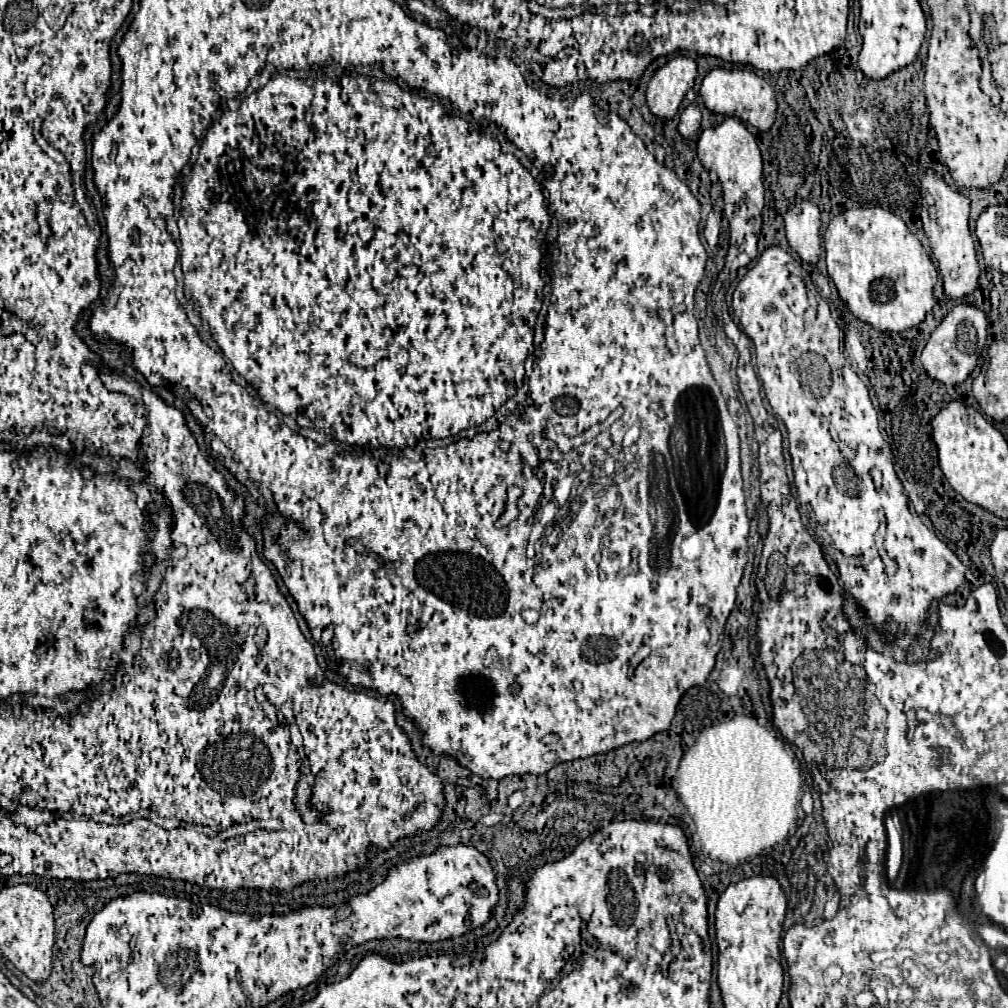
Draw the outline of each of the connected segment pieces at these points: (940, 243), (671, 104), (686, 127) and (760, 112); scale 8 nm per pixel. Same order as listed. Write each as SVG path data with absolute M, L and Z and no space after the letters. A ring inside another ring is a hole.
M927 170L921 178L923 184L923 228L931 244L933 258L937 260L939 274L943 278L943 290L945 296L951 300L961 300L969 294L973 294L979 286L979 262L975 254L973 236L969 232L969 198L965 194L959 194L957 190L951 190L945 180L935 174L933 170Z
M677 56L661 66L647 86L647 106L659 118L673 118L685 94L693 88L697 64L691 58Z
M687 106L681 112L681 120L679 120L679 132L685 138L693 138L699 132L699 124L701 124L701 112L697 106Z
M715 68L711 70L699 88L699 94L705 102L705 106L715 112L715 114L725 114L733 116L745 124L751 124L759 132L767 132L773 122L775 122L775 112L777 112L777 102L775 102L775 92L767 80L751 72L749 68L741 70L725 70L725 68Z

